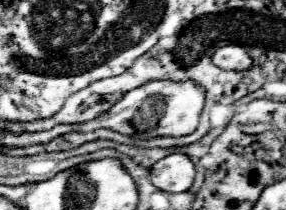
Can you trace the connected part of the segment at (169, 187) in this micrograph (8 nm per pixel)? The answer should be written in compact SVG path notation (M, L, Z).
M169 154L151 168L149 178L159 190L185 192L193 184L195 168L185 154Z

